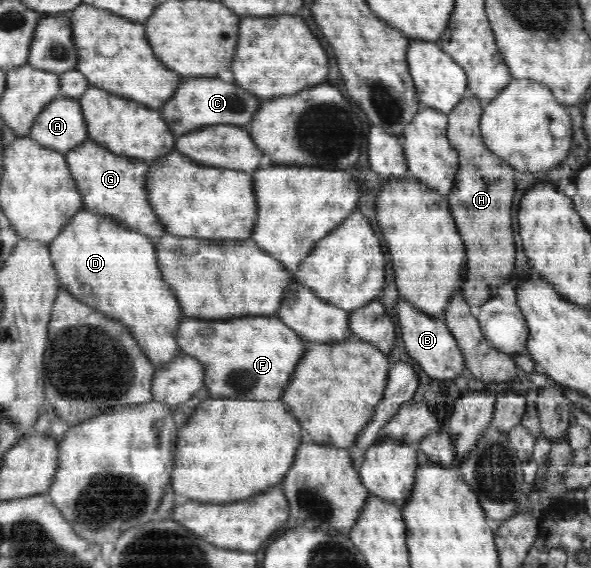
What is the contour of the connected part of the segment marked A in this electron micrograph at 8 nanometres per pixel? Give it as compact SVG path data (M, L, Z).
M59 96L36 117L28 135L48 149L66 153L89 140L80 101Z

